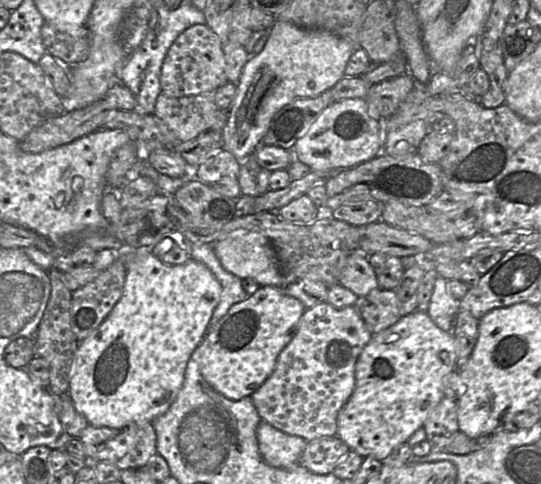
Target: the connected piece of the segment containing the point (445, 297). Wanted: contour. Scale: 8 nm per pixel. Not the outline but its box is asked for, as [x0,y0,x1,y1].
[428,276,459,334]

